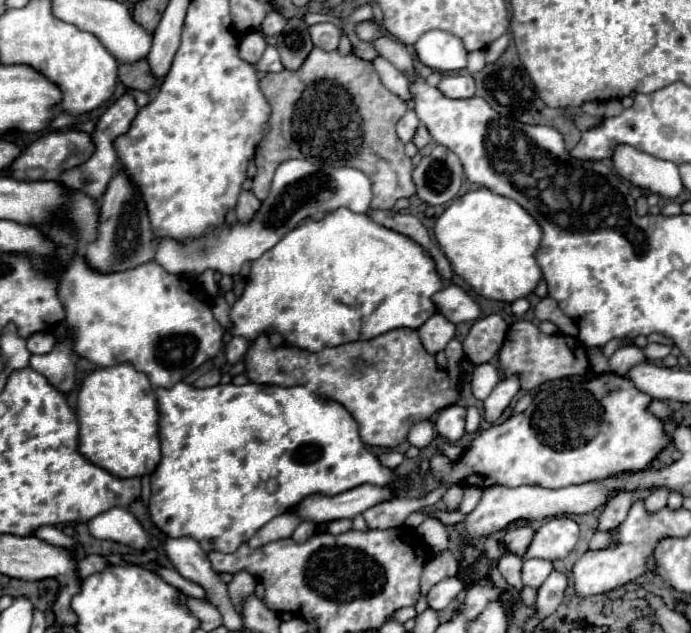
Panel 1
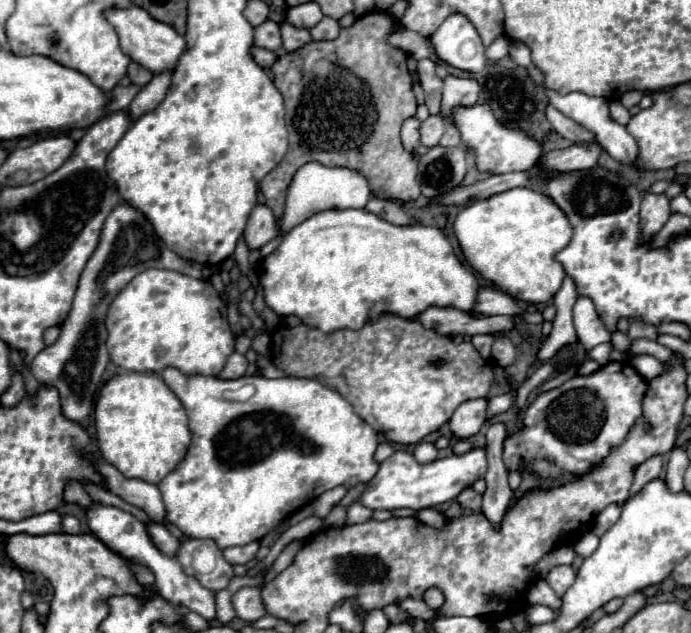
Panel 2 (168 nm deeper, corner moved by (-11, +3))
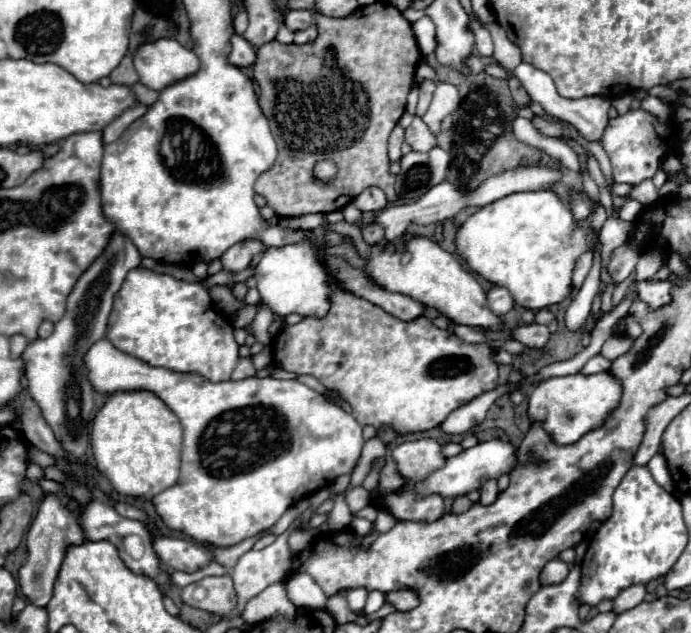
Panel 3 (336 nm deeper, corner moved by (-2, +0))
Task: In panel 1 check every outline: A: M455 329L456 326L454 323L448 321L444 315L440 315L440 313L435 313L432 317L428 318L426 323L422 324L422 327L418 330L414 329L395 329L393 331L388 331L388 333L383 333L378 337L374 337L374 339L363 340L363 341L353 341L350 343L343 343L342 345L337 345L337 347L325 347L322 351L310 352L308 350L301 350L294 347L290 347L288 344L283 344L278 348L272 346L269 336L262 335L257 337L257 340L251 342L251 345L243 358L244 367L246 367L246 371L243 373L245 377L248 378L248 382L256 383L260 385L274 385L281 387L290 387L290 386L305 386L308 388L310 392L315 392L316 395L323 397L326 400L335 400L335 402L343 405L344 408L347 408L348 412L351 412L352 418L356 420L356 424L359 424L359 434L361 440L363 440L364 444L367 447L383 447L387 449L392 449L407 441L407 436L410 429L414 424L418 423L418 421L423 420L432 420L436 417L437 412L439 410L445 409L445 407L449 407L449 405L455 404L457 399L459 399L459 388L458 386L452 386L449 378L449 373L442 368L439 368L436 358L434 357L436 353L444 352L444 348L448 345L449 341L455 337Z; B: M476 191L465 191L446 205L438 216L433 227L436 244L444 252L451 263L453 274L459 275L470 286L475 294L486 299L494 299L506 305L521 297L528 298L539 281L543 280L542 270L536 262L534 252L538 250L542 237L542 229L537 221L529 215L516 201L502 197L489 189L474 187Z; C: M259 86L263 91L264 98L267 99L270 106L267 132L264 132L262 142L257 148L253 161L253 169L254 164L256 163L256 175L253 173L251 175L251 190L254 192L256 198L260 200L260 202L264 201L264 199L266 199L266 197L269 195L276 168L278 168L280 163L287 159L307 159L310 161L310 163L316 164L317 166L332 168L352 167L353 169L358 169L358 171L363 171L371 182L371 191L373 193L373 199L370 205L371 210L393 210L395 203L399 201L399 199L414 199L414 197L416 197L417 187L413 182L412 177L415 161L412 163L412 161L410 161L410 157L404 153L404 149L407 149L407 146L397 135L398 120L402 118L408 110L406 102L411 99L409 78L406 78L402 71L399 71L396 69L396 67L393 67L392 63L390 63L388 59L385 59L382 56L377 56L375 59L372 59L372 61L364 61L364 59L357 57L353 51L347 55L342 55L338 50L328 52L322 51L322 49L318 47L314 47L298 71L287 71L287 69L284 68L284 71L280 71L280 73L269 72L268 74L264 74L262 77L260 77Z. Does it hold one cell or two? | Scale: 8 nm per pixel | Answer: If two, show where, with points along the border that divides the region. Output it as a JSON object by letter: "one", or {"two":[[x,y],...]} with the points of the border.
{"A":{"two":[[417,330],[417,335],[423,348],[434,355]]},"B":"one","C":{"two":[[371,61],[379,80],[405,102]]}}

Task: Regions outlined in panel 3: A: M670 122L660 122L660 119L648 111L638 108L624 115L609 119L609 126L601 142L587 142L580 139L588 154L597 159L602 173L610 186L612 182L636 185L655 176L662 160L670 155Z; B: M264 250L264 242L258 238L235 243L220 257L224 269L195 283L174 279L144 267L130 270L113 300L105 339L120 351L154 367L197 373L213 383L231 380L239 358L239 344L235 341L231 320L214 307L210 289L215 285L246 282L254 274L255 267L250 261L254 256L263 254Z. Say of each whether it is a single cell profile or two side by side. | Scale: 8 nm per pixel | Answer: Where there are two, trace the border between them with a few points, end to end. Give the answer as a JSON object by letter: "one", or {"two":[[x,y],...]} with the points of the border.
{"A":{"two":[[601,142],[610,162],[613,181]]},"B":{"two":[[250,266],[236,272],[224,270]]}}

